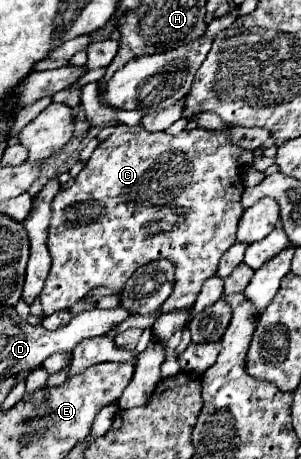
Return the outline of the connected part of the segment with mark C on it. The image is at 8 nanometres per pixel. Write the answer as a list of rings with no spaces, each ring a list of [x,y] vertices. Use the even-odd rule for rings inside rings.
[[[120,124],[112,136],[98,144],[76,182],[70,188],[60,190],[52,200],[52,222],[48,228],[52,268],[40,294],[44,316],[70,308],[96,286],[106,286],[116,292],[136,268],[160,258],[174,264],[176,276],[176,288],[162,304],[160,312],[190,308],[196,302],[204,280],[216,274],[220,256],[236,240],[236,226],[244,214],[240,202],[244,194],[240,166],[242,152],[244,148],[230,142],[228,130],[212,132],[194,128],[168,136],[166,132],[148,132],[142,126],[130,128]]]

